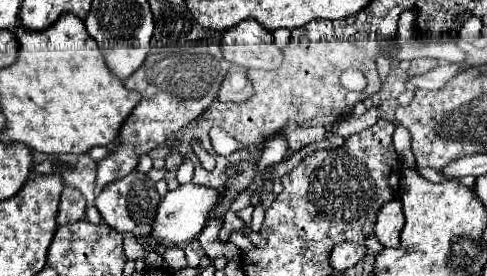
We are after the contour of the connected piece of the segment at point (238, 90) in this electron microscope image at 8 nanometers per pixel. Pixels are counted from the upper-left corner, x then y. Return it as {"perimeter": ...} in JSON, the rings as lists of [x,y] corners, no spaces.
{"perimeter":[[[233,65],[221,83],[217,99],[221,103],[229,103],[229,101],[245,101],[251,95],[253,95],[253,89],[247,79],[247,71],[239,65]]]}

